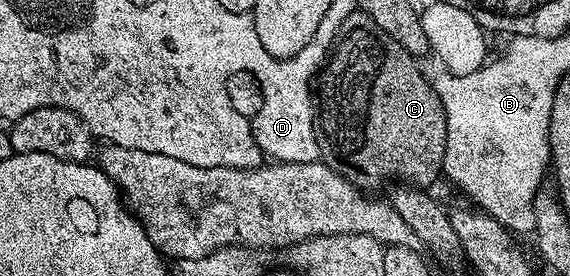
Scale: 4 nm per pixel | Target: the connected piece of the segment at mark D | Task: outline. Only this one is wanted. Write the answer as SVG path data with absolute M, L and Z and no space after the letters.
M290 48L288 54L272 56L270 61L242 66L242 73L251 74L260 83L263 91L263 107L251 119L256 143L272 160L287 163L307 163L320 160L315 120L315 99L311 97L311 77L317 65L303 61L305 48Z

